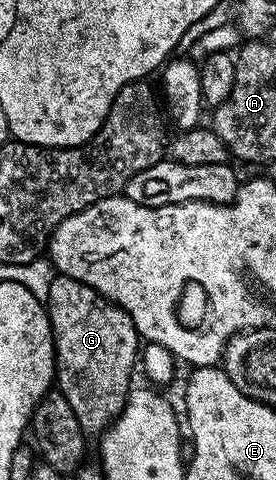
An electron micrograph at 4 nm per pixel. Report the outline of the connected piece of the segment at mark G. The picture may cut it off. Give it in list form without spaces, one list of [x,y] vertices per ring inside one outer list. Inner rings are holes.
[[[61,275],[55,276],[55,281],[50,285],[50,305],[48,304],[48,312],[50,314],[50,326],[54,332],[54,356],[56,358],[56,385],[57,388],[66,396],[68,403],[72,403],[72,411],[76,411],[76,419],[80,423],[80,427],[87,434],[101,434],[103,431],[110,428],[114,424],[114,419],[122,414],[122,408],[126,406],[126,397],[129,395],[132,388],[130,376],[133,375],[134,369],[136,373],[136,362],[140,357],[140,338],[136,327],[132,323],[130,316],[124,312],[118,305],[113,305],[111,301],[101,297],[96,290],[88,287],[84,283],[80,283],[71,277]]]

